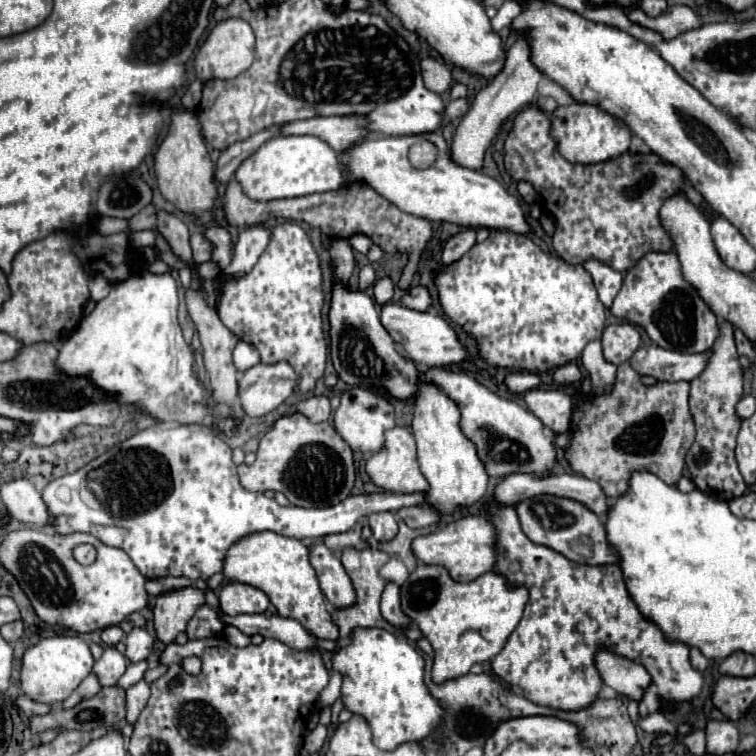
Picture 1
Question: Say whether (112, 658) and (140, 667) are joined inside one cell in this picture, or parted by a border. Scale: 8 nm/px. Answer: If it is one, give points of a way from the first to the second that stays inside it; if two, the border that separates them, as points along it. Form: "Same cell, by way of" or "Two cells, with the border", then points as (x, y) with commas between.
Two cells, with the border (117, 685), (119, 678), (121, 678), (121, 676), (123, 676), (123, 674), (125, 673), (128, 663)

